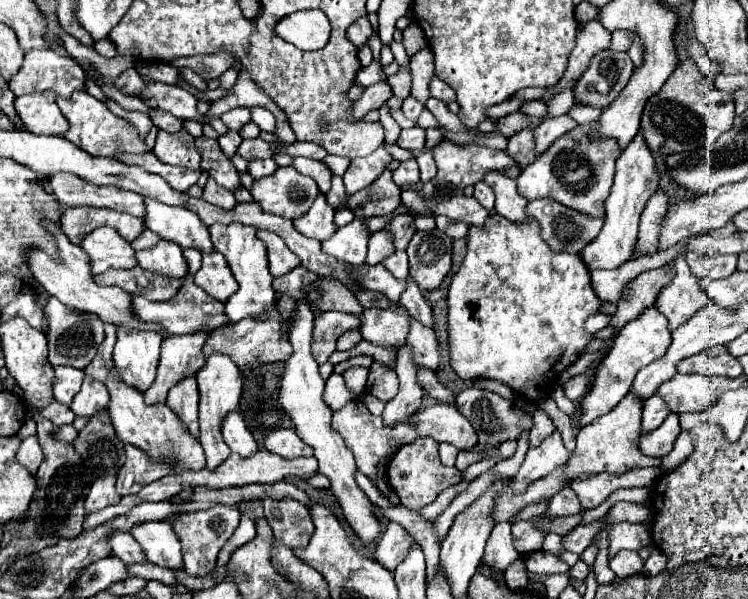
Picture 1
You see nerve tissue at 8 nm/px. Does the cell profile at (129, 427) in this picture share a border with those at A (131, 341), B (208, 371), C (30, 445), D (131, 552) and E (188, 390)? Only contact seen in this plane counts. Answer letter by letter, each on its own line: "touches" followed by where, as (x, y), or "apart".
A: touches (131, 385)
B: touches (203, 450)
C: apart
D: apart
E: touches (180, 419)

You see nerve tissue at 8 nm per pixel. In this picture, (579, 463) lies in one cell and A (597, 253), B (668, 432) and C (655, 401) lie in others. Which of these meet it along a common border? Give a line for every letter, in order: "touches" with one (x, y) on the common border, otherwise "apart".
A: apart
B: touches (641, 451)
C: touches (641, 416)

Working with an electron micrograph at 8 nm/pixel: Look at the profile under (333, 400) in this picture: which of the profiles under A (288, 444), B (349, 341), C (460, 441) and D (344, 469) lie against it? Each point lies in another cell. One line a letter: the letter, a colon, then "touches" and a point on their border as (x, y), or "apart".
A: apart
B: apart
C: touches (346, 403)
D: touches (324, 399)

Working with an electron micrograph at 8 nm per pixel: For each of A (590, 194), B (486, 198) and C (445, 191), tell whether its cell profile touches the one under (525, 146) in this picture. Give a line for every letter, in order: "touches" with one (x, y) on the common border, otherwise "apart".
A: touches (531, 162)
B: apart
C: touches (511, 156)

